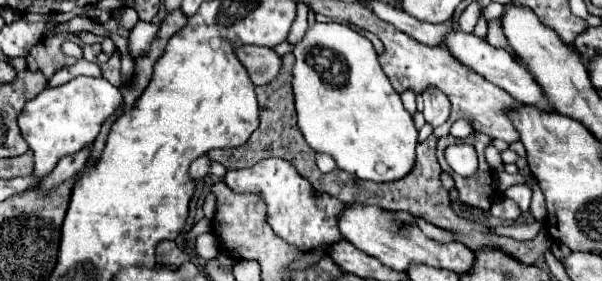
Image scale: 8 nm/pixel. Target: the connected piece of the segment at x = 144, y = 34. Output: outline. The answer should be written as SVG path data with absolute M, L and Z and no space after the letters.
M138 22L136 24L136 28L130 32L130 54L132 54L132 58L136 58L136 56L142 56L144 52L148 52L148 48L150 48L150 44L152 44L152 40L154 40L154 36L156 36L156 32L158 32L159 27L156 24L144 24L144 22Z

